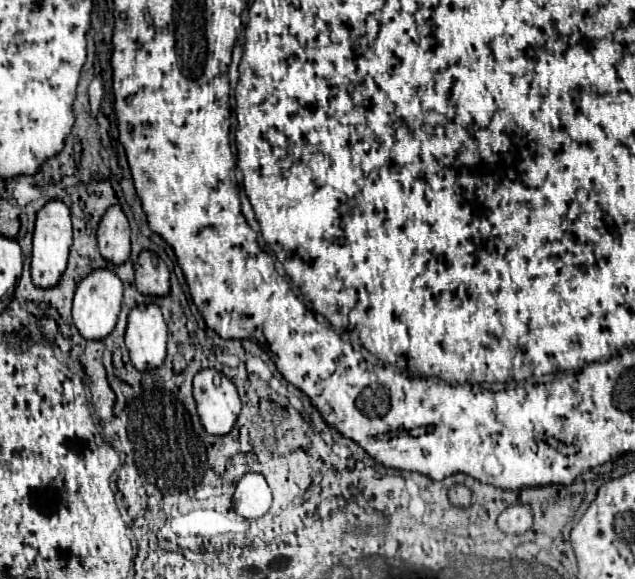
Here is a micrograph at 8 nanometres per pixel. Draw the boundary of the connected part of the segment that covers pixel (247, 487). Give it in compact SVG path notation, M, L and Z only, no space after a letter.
M246 473L238 485L236 493L232 497L232 505L238 515L256 519L262 517L272 503L272 491L264 479L262 473Z

